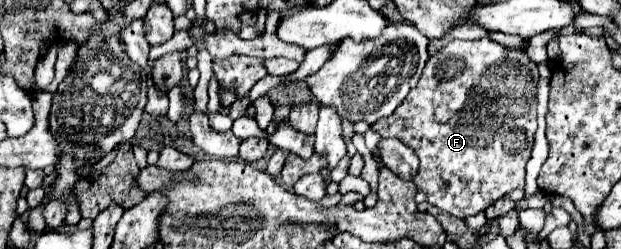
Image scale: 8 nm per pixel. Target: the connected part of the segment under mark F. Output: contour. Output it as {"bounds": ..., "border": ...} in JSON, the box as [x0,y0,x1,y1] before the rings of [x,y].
{"bounds":[372,38,538,218],"border":[[[488,38],[452,40],[428,58],[418,86],[404,98],[396,112],[380,118],[372,130],[382,138],[398,138],[420,158],[414,184],[428,196],[428,202],[452,216],[466,218],[484,212],[498,198],[524,188],[526,162],[536,132],[536,84],[538,68],[520,50],[508,50]]]}

